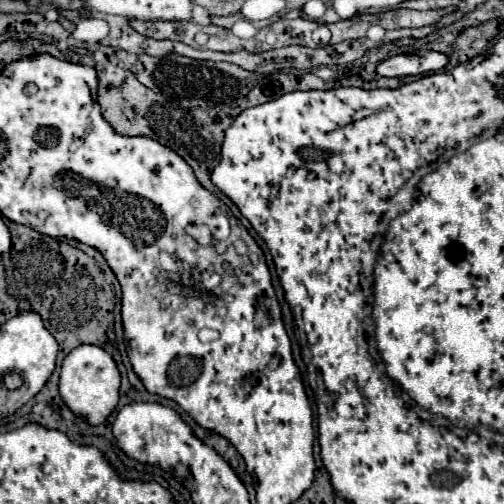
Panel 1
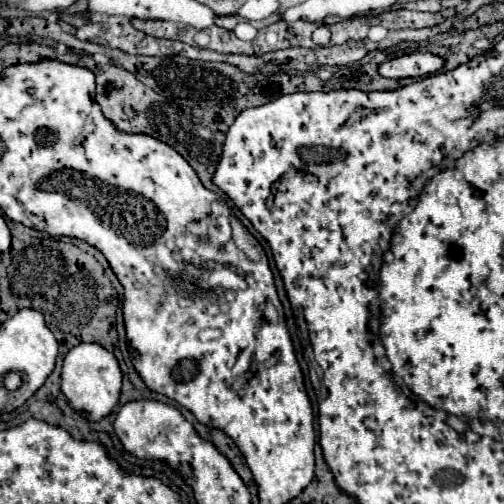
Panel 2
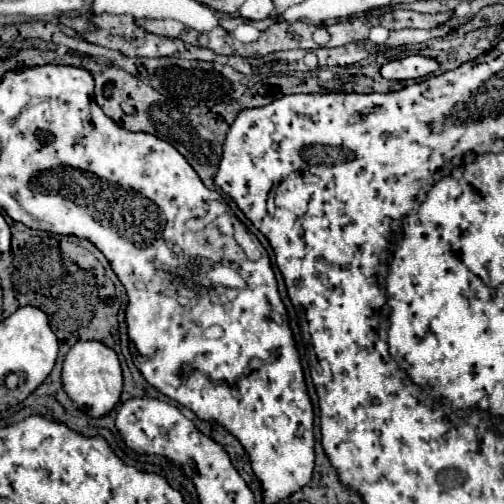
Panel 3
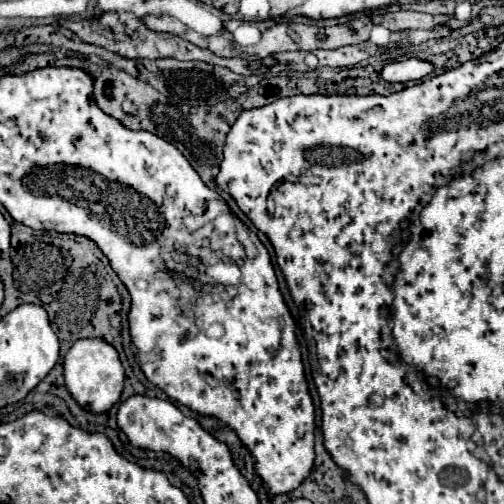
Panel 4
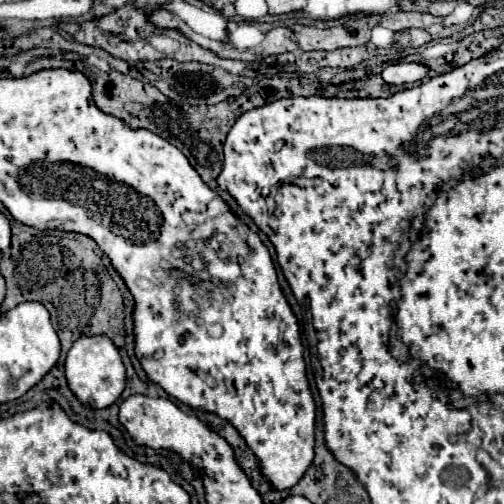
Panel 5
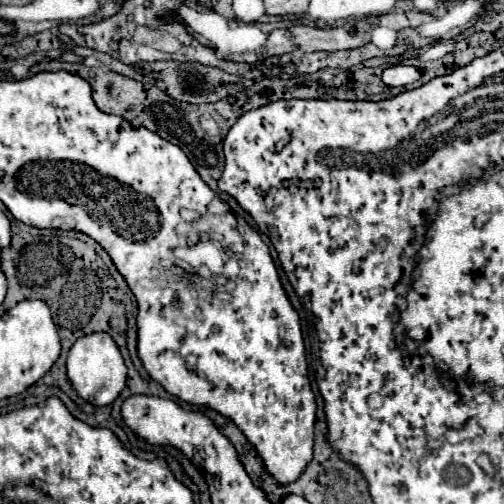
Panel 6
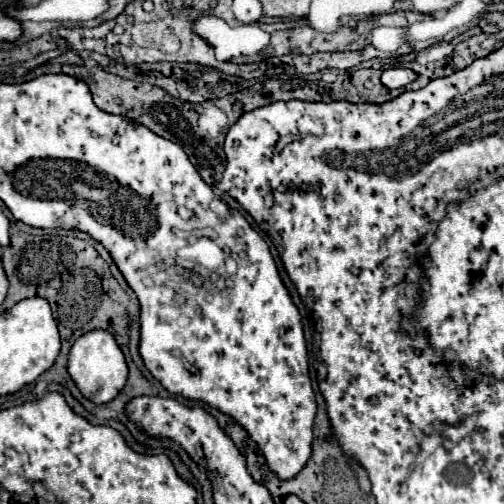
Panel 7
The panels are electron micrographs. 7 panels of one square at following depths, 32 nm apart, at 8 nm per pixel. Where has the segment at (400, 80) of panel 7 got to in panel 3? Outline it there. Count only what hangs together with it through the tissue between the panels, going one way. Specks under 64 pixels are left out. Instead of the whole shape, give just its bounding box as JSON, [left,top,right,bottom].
[380,54,440,80]

